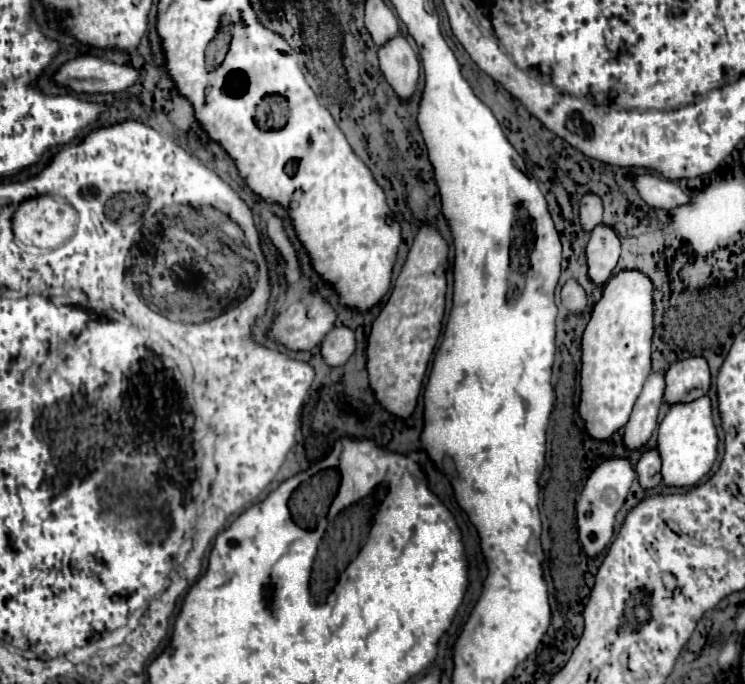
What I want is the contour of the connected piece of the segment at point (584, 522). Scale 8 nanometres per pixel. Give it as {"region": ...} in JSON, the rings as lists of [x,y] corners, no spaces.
{"region":[[[604,460],[596,466],[588,477],[583,491],[576,502],[577,526],[579,540],[584,545],[583,551],[588,558],[598,558],[600,552],[606,550],[614,536],[614,522],[618,510],[624,506],[628,496],[628,488],[636,478],[634,468],[628,460]]]}

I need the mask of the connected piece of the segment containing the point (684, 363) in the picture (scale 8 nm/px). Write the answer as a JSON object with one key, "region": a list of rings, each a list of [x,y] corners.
{"region":[[[704,358],[678,360],[664,372],[664,402],[668,406],[692,402],[710,388],[710,370]]]}

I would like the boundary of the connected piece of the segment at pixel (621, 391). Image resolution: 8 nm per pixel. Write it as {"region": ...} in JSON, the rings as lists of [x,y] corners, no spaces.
{"region":[[[636,270],[618,272],[604,286],[602,298],[594,306],[582,334],[578,414],[584,420],[586,434],[594,440],[608,440],[628,422],[634,402],[650,374],[654,332],[652,290],[652,282],[646,274]]]}

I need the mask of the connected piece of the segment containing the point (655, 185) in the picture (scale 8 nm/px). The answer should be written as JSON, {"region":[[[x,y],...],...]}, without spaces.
{"region":[[[646,174],[636,180],[636,188],[642,196],[642,200],[654,208],[674,210],[678,206],[690,204],[692,198],[686,196],[686,192],[672,180],[666,180],[658,174]]]}

